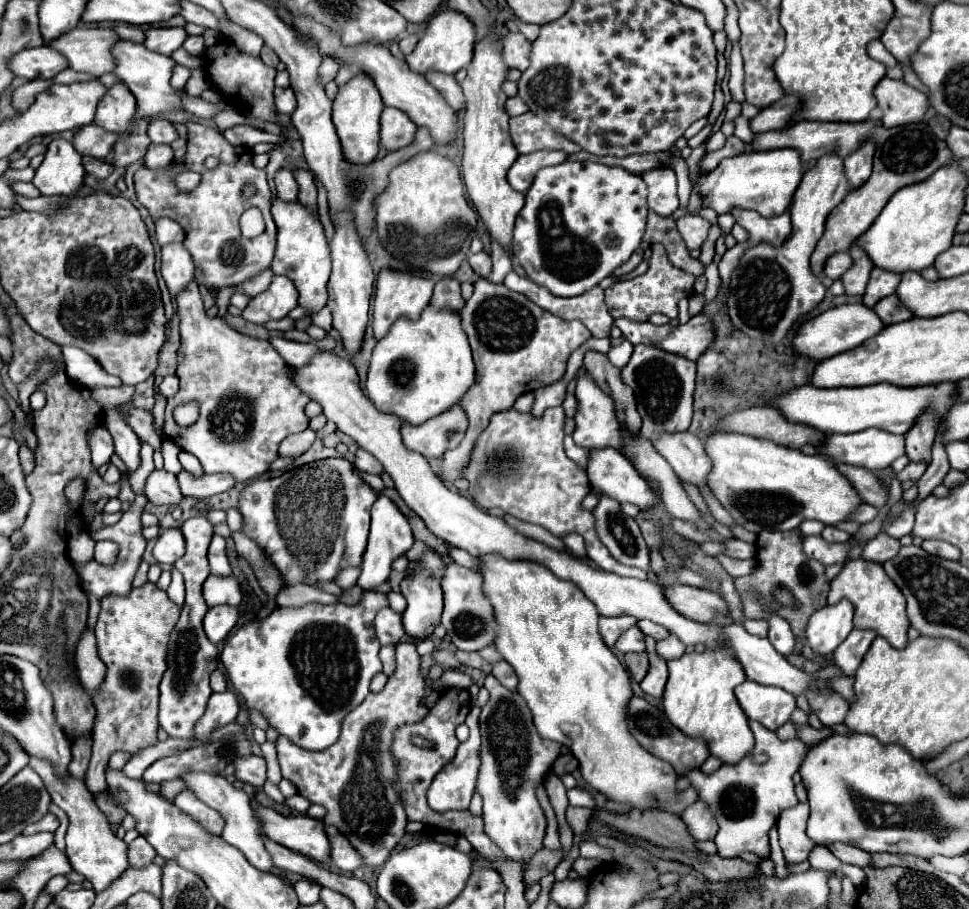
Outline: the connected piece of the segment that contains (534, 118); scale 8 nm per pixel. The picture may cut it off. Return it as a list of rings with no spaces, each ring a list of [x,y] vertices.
[[[525,112],[509,120],[509,134],[513,146],[519,154],[531,154],[537,150],[563,150],[565,154],[575,154],[581,148],[575,146],[569,138],[563,138],[543,118],[533,112]]]

